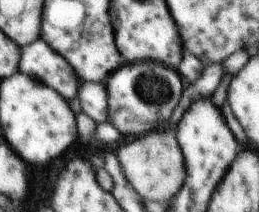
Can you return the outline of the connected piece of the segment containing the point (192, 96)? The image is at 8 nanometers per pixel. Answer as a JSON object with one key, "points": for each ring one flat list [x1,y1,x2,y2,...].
{"points":[[212,63,208,67,204,66,200,76,196,81,190,83,182,96,180,97,178,106,172,115,172,121,174,121,174,127,180,122,180,119,184,116,184,113,196,102,203,98,210,98,220,85,224,71,223,64]]}

